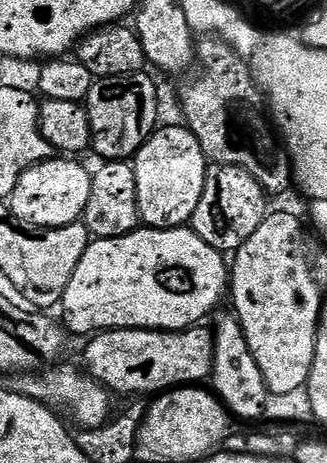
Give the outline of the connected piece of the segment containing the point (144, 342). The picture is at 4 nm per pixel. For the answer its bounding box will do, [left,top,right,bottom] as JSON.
[84,325,214,397]

